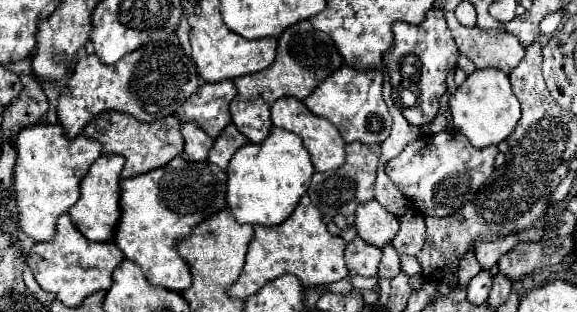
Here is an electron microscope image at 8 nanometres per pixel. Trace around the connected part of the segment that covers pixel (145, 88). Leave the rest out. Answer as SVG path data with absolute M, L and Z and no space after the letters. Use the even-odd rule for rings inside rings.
M171 41L145 43L143 47L127 53L115 65L103 65L97 55L87 55L83 59L79 59L73 75L61 87L57 117L59 117L59 125L63 127L65 135L69 139L75 139L83 131L83 127L91 121L91 117L95 117L103 111L123 111L123 113L133 115L139 121L157 121L157 119L165 119L169 115L175 115L177 107L181 103L185 103L197 89L199 89L197 69L195 69L193 61L183 53L181 45L173 45Z

